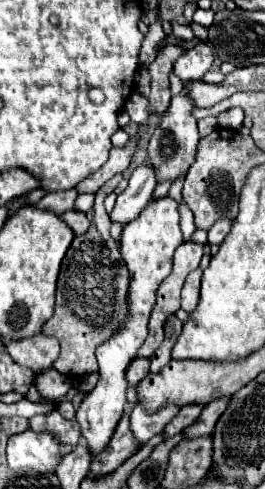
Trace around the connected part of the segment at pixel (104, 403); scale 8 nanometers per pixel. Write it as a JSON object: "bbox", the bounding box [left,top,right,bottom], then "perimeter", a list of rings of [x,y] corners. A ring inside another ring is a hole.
{"bbox":[76,196,182,454],"perimeter":[[[168,196],[162,200],[152,200],[142,210],[142,214],[122,230],[120,250],[122,250],[122,260],[130,272],[128,316],[126,322],[120,326],[120,330],[98,346],[96,358],[100,366],[100,380],[96,388],[90,394],[86,394],[80,408],[76,410],[76,420],[82,428],[82,438],[88,442],[92,454],[98,454],[106,448],[106,442],[110,442],[118,426],[118,420],[124,414],[126,390],[128,390],[126,370],[148,336],[148,318],[156,304],[156,290],[160,282],[170,274],[172,256],[180,244],[182,244],[182,232],[180,232],[178,204]]]}

